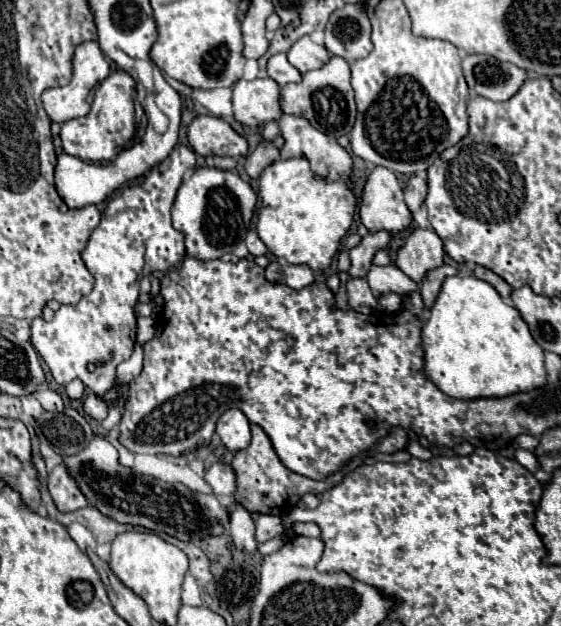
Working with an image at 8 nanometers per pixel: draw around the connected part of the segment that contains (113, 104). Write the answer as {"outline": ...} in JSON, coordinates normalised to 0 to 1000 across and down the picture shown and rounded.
{"outline":[[[201,112],[169,144],[162,179],[152,188],[119,192],[109,201],[112,240],[144,256],[201,256],[241,220],[241,131],[223,112]]]}

